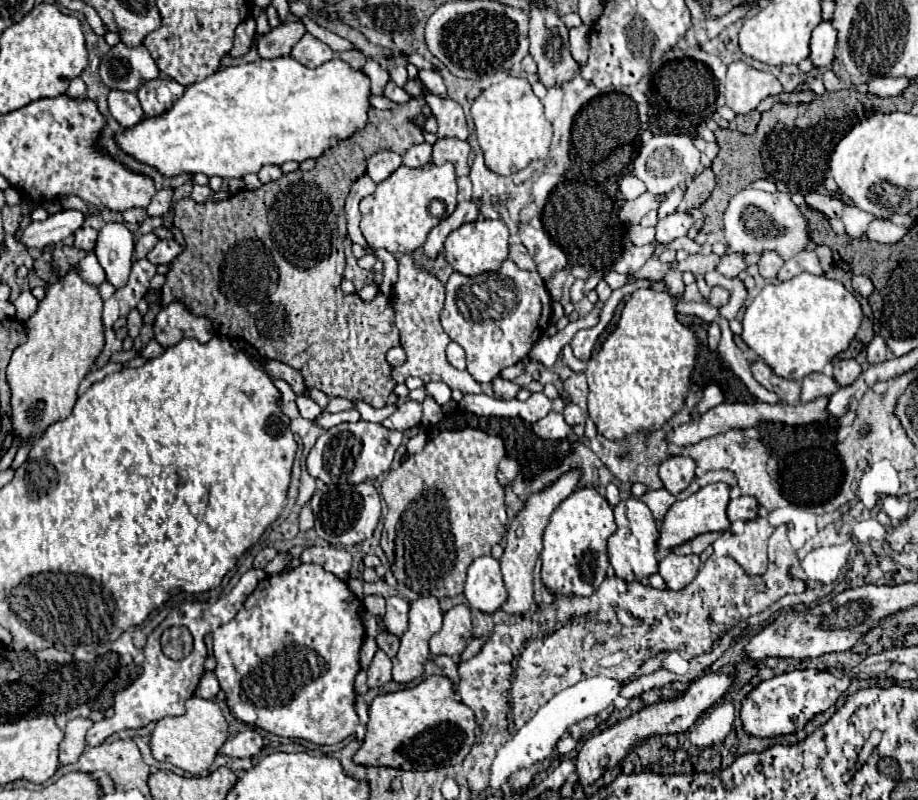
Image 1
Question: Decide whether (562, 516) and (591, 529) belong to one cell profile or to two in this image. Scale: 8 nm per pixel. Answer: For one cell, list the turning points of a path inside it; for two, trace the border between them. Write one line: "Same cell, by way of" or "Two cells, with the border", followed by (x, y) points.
Same cell, by way of (579, 523)

